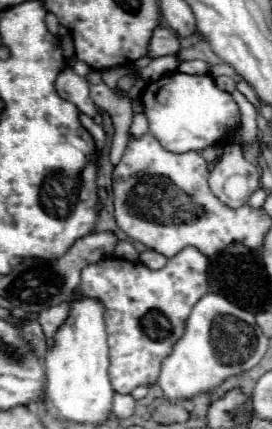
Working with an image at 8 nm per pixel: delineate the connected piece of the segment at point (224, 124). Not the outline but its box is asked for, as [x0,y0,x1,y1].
[140,72,240,152]

